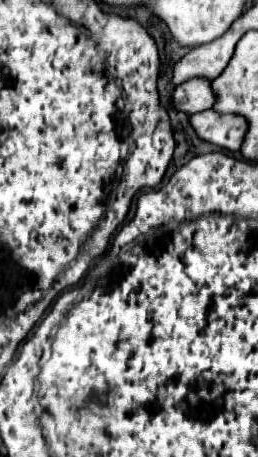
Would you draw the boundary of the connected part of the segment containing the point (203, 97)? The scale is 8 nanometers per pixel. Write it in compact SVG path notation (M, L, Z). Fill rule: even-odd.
M189 80L187 84L179 84L179 88L175 88L169 96L171 108L185 114L209 110L213 100L209 80Z

